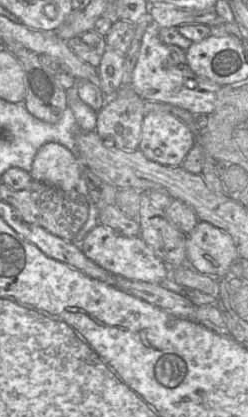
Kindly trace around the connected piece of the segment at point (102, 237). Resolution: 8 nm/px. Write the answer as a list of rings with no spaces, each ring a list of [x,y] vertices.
[[[100,223],[84,238],[81,250],[92,262],[106,270],[114,278],[126,278],[151,284],[165,284],[170,279],[170,267],[162,262],[140,237],[126,237]]]

